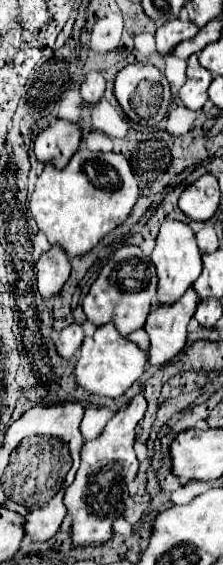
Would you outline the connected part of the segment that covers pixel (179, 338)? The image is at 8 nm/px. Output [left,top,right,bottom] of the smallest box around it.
[145,288,199,366]

